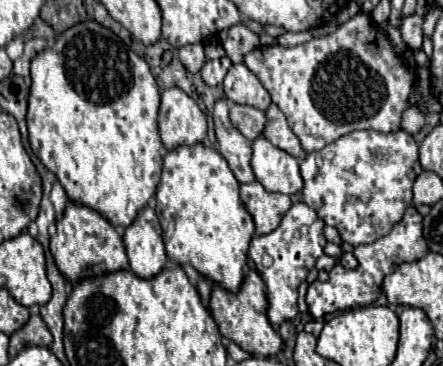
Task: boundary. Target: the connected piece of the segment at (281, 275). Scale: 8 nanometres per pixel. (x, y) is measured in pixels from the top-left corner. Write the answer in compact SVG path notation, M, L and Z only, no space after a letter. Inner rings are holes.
M297 202L291 206L291 210L283 216L277 230L255 236L251 240L249 258L255 262L257 272L261 274L265 286L267 286L267 318L273 324L273 328L279 328L285 320L291 320L297 316L297 288L307 278L309 268L315 266L317 258L323 254L325 236L323 236L323 220L311 210L307 204Z

